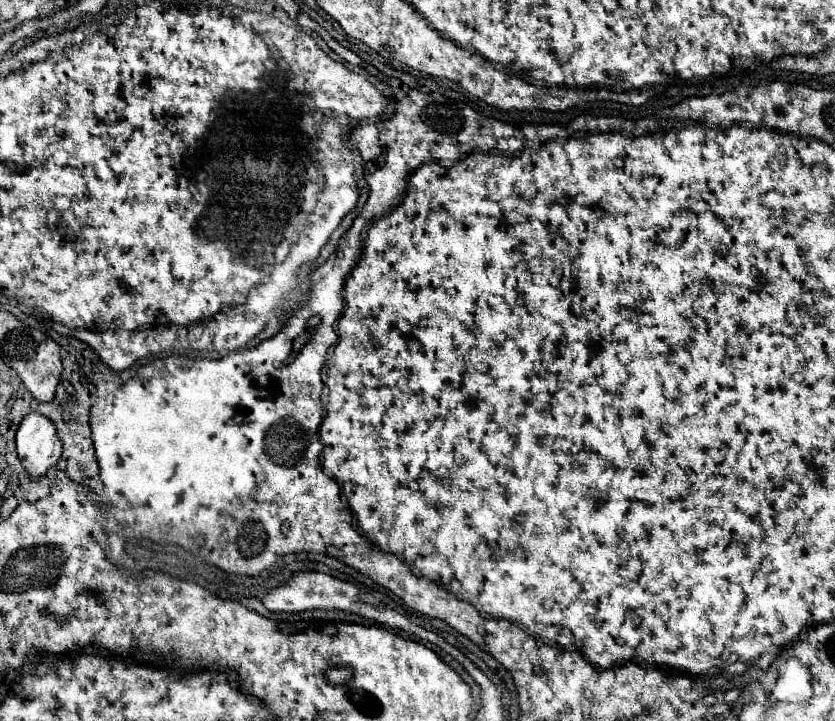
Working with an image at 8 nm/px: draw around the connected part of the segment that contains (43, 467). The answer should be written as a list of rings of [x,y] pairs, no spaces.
[[[29,412],[17,430],[17,454],[29,478],[39,480],[45,476],[45,472],[59,462],[61,450],[63,444],[53,422],[41,414]]]

